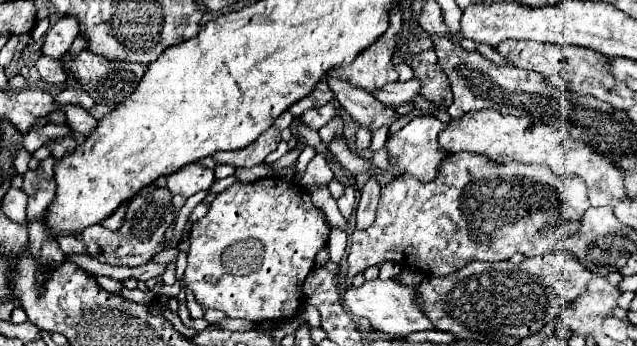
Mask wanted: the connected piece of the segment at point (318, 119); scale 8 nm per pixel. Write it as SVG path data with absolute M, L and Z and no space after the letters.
M325 103L323 107L317 107L317 109L311 109L311 111L303 113L301 119L305 121L307 127L319 129L319 127L327 125L335 115L337 115L337 113L335 113L335 105L333 105L333 103Z

